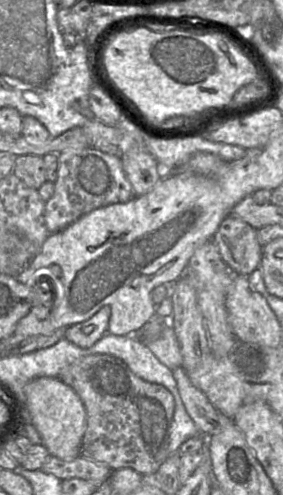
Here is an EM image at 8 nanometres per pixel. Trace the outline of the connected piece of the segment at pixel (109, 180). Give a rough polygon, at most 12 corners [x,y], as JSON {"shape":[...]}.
{"shape":[[92,147],[58,154],[49,233],[132,199],[119,157]]}

